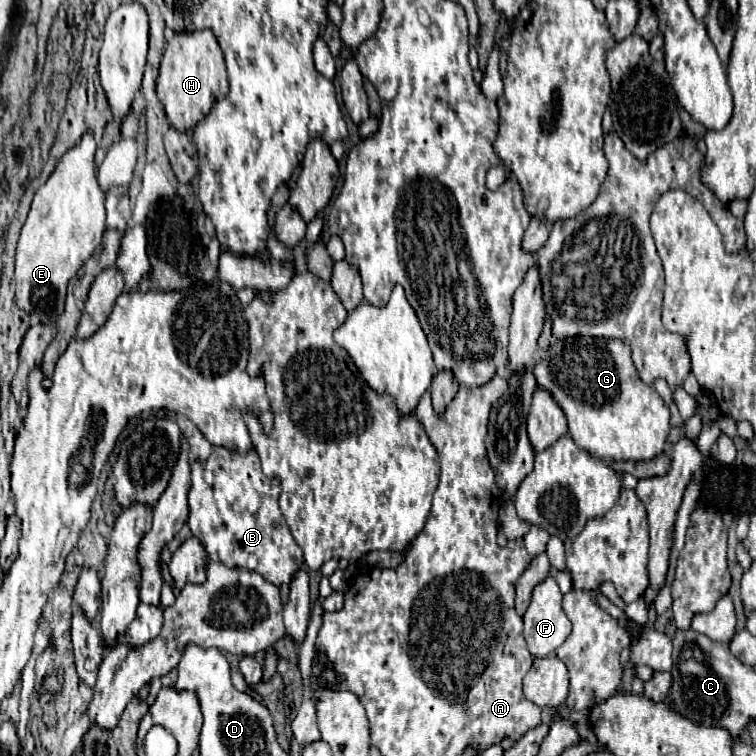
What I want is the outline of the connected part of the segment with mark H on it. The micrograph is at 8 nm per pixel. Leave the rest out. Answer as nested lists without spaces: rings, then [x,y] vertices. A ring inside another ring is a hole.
[[[209,28],[195,32],[181,32],[169,40],[159,66],[157,96],[165,106],[171,126],[179,132],[193,130],[205,116],[209,116],[213,104],[225,97],[229,90],[227,69],[217,38]]]

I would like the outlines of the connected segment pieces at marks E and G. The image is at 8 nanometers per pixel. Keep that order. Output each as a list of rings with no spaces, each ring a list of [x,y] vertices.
[[[87,130],[81,142],[75,148],[69,148],[57,162],[49,180],[37,190],[29,216],[23,224],[19,244],[17,244],[17,260],[15,260],[15,300],[29,314],[41,314],[43,322],[55,322],[63,312],[67,282],[77,274],[81,264],[93,254],[93,250],[101,244],[105,232],[105,192],[97,182],[97,166],[93,162],[95,156],[95,140],[93,132]]]
[[[575,336],[567,340],[555,340],[545,350],[543,358],[533,368],[539,386],[549,390],[553,398],[561,404],[567,422],[569,434],[575,444],[597,458],[609,460],[653,460],[665,452],[665,444],[671,432],[669,424],[669,408],[655,392],[653,386],[641,382],[637,376],[635,364],[631,360],[631,350],[621,340],[607,340],[607,338],[585,338]]]

